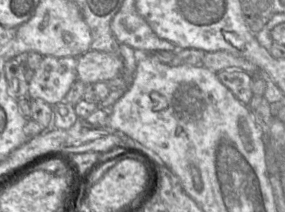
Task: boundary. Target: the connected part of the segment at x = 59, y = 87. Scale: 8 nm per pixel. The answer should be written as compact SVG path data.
M43 56L39 67L30 75L27 97L55 105L65 99L75 80L76 57Z

